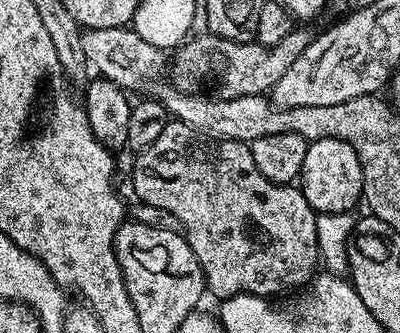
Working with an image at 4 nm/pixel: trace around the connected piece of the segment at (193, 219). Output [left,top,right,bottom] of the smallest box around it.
[133,120,319,299]

